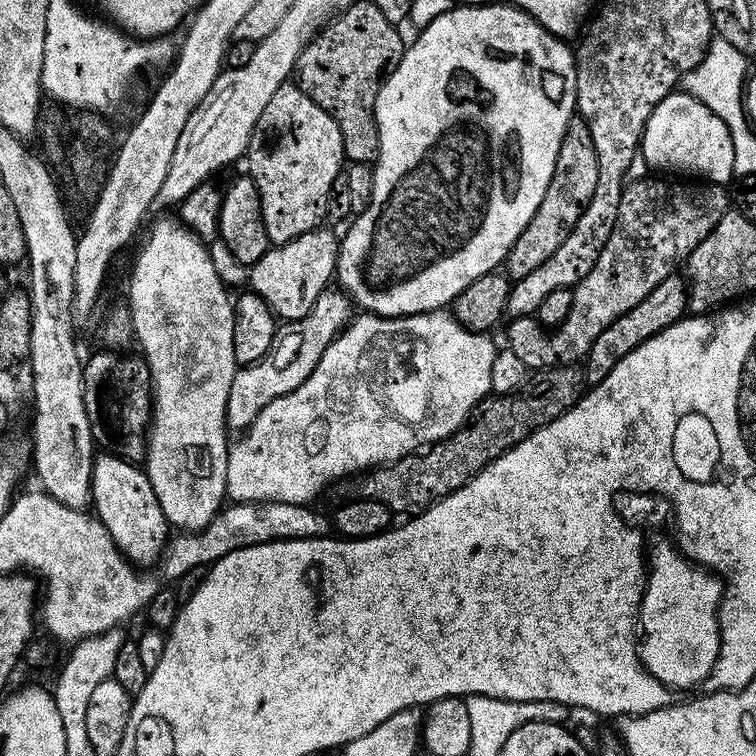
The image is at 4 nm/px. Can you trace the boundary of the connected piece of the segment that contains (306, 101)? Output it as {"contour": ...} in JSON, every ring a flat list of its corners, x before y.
{"contour":[[295,83,284,84,274,94,274,98,266,102,266,110,262,110,262,118,258,118,248,143,247,160,246,172,258,190,260,213,269,245,285,244,325,223,324,211,328,208,332,183,339,176,341,179,346,164,342,130,338,130,338,122,334,122,334,118,330,118,330,114,326,114,326,110,315,104]]}

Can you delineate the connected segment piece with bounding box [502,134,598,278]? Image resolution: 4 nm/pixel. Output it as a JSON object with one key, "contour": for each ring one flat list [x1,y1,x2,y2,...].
{"contour":[[569,134,562,138,562,146,558,150,558,158,554,162,554,174,550,178,550,186,546,186,546,194,542,194,542,202,538,202,538,210,534,210,534,218,526,222,526,230,518,234,514,246,504,259,502,268,509,277,519,278,531,274,566,242,566,234,578,226,578,218,590,206,590,198,594,198,594,190,598,187,598,154,594,154,594,142,590,142,587,134]]}

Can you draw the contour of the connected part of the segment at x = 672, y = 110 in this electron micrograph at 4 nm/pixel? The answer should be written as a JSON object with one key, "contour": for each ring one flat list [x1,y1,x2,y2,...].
{"contour":[[687,90,669,91,656,104,655,110,650,114,644,127,642,160,645,160,643,163,649,169,657,168,660,171,657,173,660,174,675,174,680,178,699,178,710,184,725,186,731,185,734,180,734,142,730,138,730,130,726,122,722,122,718,114,714,114,706,105,698,102,698,98,694,98]]}

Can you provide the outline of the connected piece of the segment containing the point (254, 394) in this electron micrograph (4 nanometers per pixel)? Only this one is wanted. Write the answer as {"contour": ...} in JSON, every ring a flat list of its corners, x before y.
{"contour":[[332,290,324,291,311,312,302,319,281,323,275,329,272,345,264,355,259,360,245,363,232,379,226,409,227,427,241,430,251,428,261,410,270,402,274,402,274,398,290,394,297,385,304,382,320,361,320,355,323,354,326,345,341,328,340,302]]}

